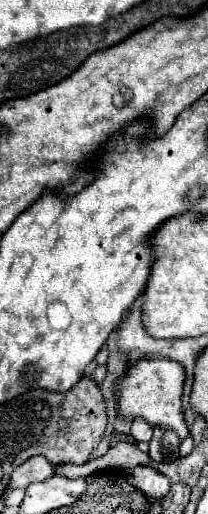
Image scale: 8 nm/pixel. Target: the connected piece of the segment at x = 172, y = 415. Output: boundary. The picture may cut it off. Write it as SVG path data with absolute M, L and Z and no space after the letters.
M142 358L132 362L124 374L114 382L114 402L118 410L118 418L122 420L136 420L142 418L154 428L168 428L178 434L180 440L188 436L188 428L180 410L180 396L182 396L182 384L184 384L184 368L166 358Z

